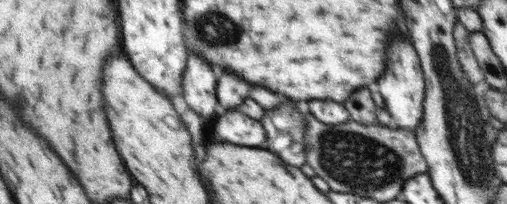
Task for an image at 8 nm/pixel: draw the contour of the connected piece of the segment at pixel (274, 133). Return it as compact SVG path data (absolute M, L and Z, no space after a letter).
M293 103L265 111L261 123L269 139L261 145L263 149L273 151L293 167L305 165L305 121Z

